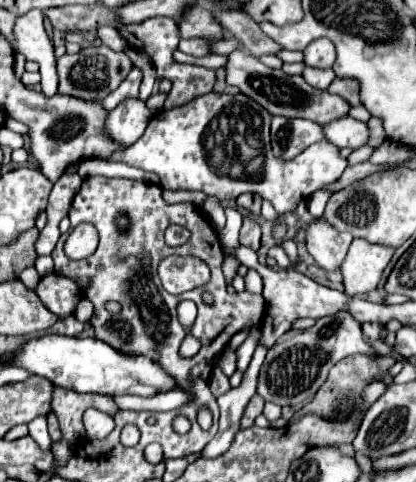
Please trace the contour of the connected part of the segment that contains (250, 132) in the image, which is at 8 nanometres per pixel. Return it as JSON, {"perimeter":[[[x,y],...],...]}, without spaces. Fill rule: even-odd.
{"perimeter":[[[210,92],[208,96],[194,98],[190,104],[186,104],[182,108],[164,110],[164,112],[158,112],[156,116],[152,116],[144,136],[136,144],[132,144],[130,148],[118,150],[112,156],[108,156],[106,162],[124,162],[128,166],[136,166],[136,168],[154,172],[154,174],[160,176],[162,188],[200,190],[204,194],[218,196],[222,202],[238,198],[244,192],[260,194],[260,196],[264,196],[272,202],[272,206],[276,208],[278,214],[294,210],[302,198],[306,200],[310,194],[314,194],[324,184],[334,182],[344,172],[344,168],[348,166],[348,160],[340,156],[340,148],[330,144],[328,140],[320,140],[320,142],[308,146],[294,160],[286,162],[286,160],[274,158],[268,136],[270,136],[270,114],[268,114],[268,110],[254,104],[244,94],[238,94],[234,98],[234,96],[228,96],[228,94]],[[262,150],[264,150],[264,162],[262,160],[250,162],[252,158],[262,156]]]}

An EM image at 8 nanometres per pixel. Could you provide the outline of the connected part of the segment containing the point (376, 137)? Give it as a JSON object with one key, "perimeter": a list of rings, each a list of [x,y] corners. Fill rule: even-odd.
{"perimeter":[[[370,118],[368,120],[368,128],[370,128],[370,140],[368,140],[368,144],[374,146],[374,148],[380,146],[386,140],[386,134],[384,134],[384,128],[378,122],[378,118]]]}

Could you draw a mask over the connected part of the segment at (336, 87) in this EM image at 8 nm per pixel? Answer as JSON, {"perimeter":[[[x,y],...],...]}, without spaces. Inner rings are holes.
{"perimeter":[[[336,78],[330,88],[328,88],[332,94],[338,94],[342,96],[350,106],[358,106],[360,104],[360,98],[358,98],[358,82],[356,80],[342,80],[342,78]]]}

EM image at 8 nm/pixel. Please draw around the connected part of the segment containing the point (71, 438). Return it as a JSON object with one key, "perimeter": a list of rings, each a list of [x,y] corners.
{"perimeter":[[[54,388],[54,400],[52,400],[52,412],[58,416],[62,438],[71,444],[75,444],[85,438],[85,428],[82,424],[82,414],[86,408],[98,408],[106,414],[114,414],[118,406],[112,402],[112,398],[98,396],[98,394],[78,394],[74,390]]]}

